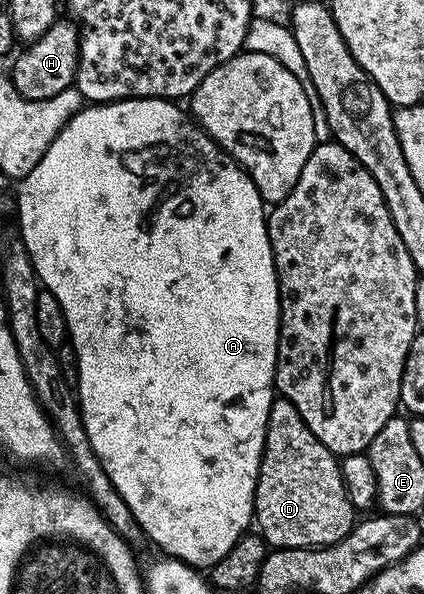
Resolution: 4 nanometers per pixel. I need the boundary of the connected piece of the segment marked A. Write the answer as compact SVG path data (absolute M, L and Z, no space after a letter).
M138 96L131 100L113 100L109 104L90 103L88 106L82 107L80 112L74 114L66 122L65 128L59 130L55 142L51 142L51 146L47 146L47 150L43 154L43 158L39 158L35 170L31 170L31 174L27 174L16 185L17 224L21 227L19 239L31 258L38 281L43 285L44 291L55 294L55 298L65 315L65 321L69 327L68 339L77 355L77 379L75 381L77 403L81 406L81 417L83 418L83 426L87 430L87 438L91 438L91 446L95 449L95 454L99 458L103 470L107 470L107 478L111 478L111 482L115 486L115 490L119 490L123 502L127 502L127 506L131 506L131 514L135 514L135 518L146 537L150 541L154 540L165 551L162 553L166 557L182 560L184 564L190 564L198 570L208 570L228 554L228 551L239 542L241 536L250 531L255 520L253 495L257 489L257 475L261 465L261 455L265 449L267 418L275 399L277 335L281 325L281 299L277 289L277 271L275 270L273 251L269 241L266 201L262 200L255 182L251 182L248 174L199 127L197 121L186 109L184 112L180 108L181 106L180 103L171 100L157 100L154 96L151 98Z

